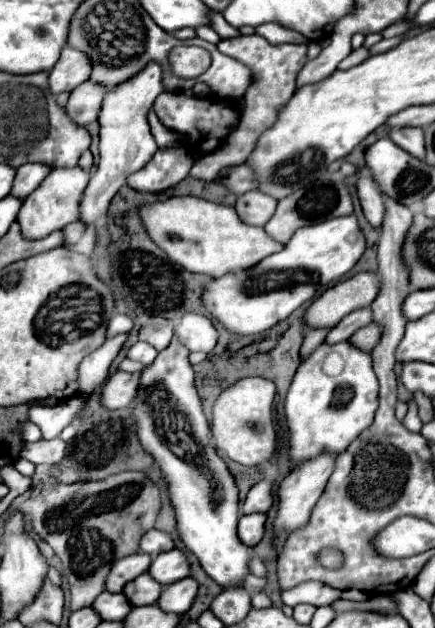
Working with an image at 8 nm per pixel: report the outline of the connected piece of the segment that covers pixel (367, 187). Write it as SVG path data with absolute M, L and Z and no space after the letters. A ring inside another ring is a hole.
M368 175L358 177L356 191L358 191L358 199L360 199L360 205L362 205L364 217L374 227L380 227L382 225L382 217L384 217L384 203L382 203L378 187L374 185L374 179L368 177Z

